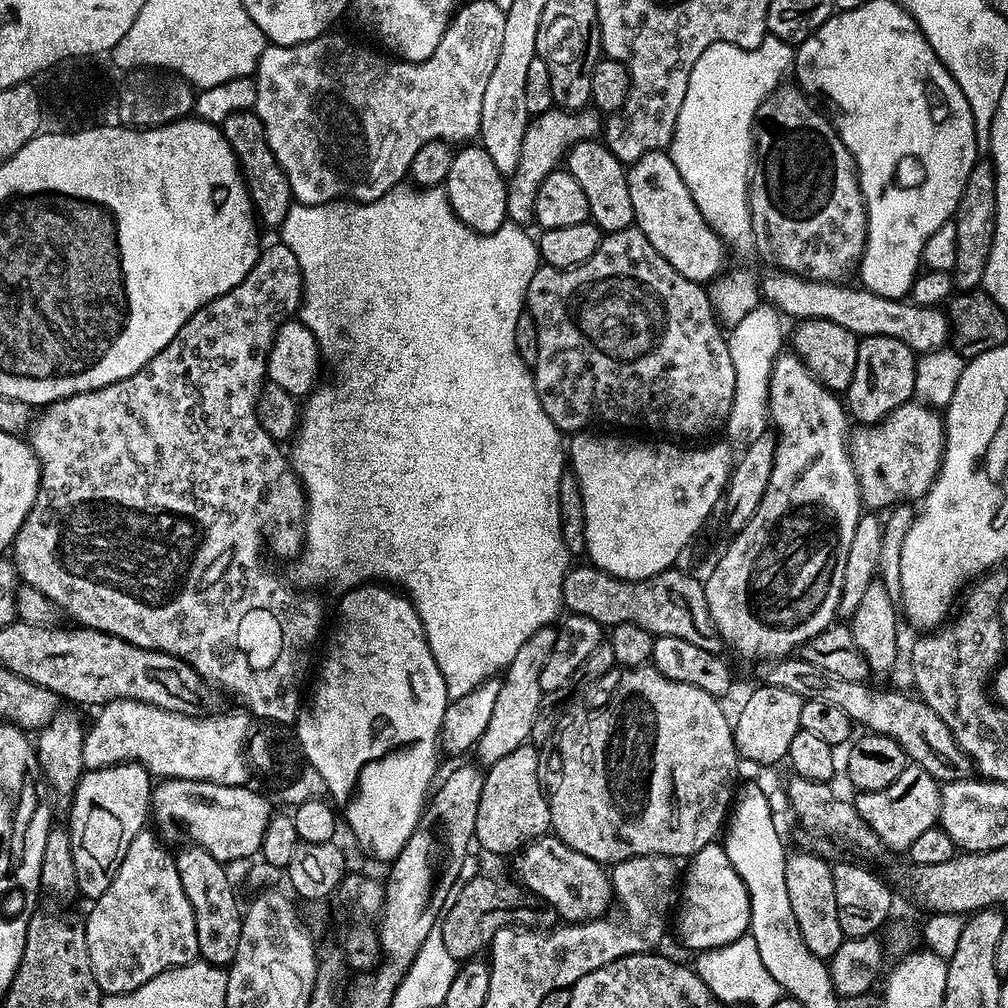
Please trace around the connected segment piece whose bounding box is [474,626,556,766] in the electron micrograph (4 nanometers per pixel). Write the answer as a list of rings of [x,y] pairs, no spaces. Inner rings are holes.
[[[555,627],[534,630],[530,638],[520,643],[518,654],[514,654],[507,668],[503,669],[498,699],[494,702],[494,714],[474,749],[475,759],[481,765],[491,766],[498,758],[506,758],[510,750],[518,750],[518,746],[529,743],[534,718],[540,709],[540,699],[545,693],[542,690],[542,666],[546,666],[546,658],[550,658],[550,650],[554,650],[555,637]]]

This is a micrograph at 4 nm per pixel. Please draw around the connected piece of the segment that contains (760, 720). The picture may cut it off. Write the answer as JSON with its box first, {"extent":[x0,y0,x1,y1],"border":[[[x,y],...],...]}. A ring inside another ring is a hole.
{"extent":[732,684,804,764],"border":[[[760,684],[744,700],[744,705],[740,708],[740,713],[734,716],[732,726],[732,737],[736,743],[736,755],[741,761],[749,760],[752,764],[776,764],[779,760],[783,761],[790,750],[790,742],[794,734],[801,730],[802,706],[804,697],[793,694],[791,690],[782,690],[782,686],[770,686]]]}

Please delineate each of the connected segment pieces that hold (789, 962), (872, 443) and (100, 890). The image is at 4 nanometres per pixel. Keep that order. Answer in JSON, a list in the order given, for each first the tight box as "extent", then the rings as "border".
[{"extent":[722,785,837,999],"border":[[[746,785],[744,793],[741,796],[739,793],[738,799],[731,805],[730,815],[726,820],[726,831],[722,836],[722,845],[729,856],[730,865],[738,872],[739,878],[745,883],[749,892],[750,935],[758,946],[758,954],[762,954],[762,964],[770,970],[774,980],[794,999],[800,996],[837,996],[830,982],[827,963],[821,957],[810,954],[810,950],[806,950],[806,942],[802,942],[802,930],[798,930],[798,922],[794,918],[794,906],[790,906],[790,890],[786,890],[788,856],[786,851],[784,852],[783,842],[780,841],[780,832],[776,829],[776,820],[772,817],[772,804],[758,785]]]},{"extent":[848,402,944,510],"border":[[[923,402],[898,406],[883,420],[871,426],[853,427],[848,438],[848,455],[852,458],[856,482],[860,487],[860,502],[865,509],[888,510],[901,502],[919,501],[936,481],[940,461],[944,458],[944,422],[941,413]]]},{"extent":[66,763,153,902],"border":[[[109,763],[85,771],[70,797],[72,821],[67,821],[66,827],[72,836],[76,891],[88,902],[95,902],[106,894],[122,858],[126,858],[126,850],[130,850],[130,842],[134,842],[139,832],[145,831],[144,819],[150,816],[153,777],[142,765],[127,763]]]}]

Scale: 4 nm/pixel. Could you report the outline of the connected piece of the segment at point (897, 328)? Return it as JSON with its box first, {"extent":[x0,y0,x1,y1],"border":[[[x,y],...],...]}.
{"extent":[758,270,949,354],"border":[[[772,270],[769,273],[769,276],[764,281],[761,279],[758,284],[763,299],[768,299],[778,311],[785,312],[788,316],[796,316],[797,321],[829,320],[856,333],[860,338],[898,338],[898,342],[904,342],[917,354],[935,352],[949,343],[948,318],[939,307],[927,308],[904,298],[891,300],[874,294],[863,286],[847,288],[844,282],[806,280],[802,276],[793,276],[779,270]]]}

